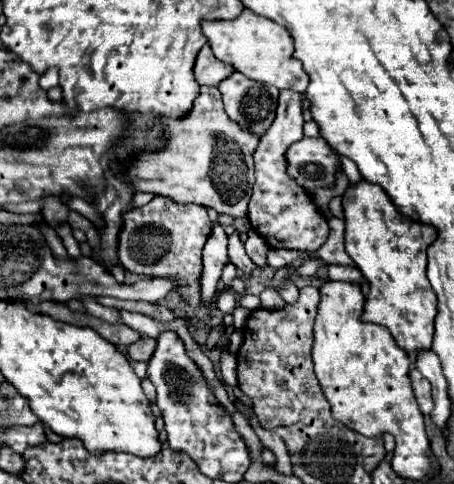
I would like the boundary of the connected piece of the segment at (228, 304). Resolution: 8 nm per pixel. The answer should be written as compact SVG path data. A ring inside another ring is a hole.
M230 291L221 292L215 302L216 309L224 313L232 313L237 304L237 297Z

